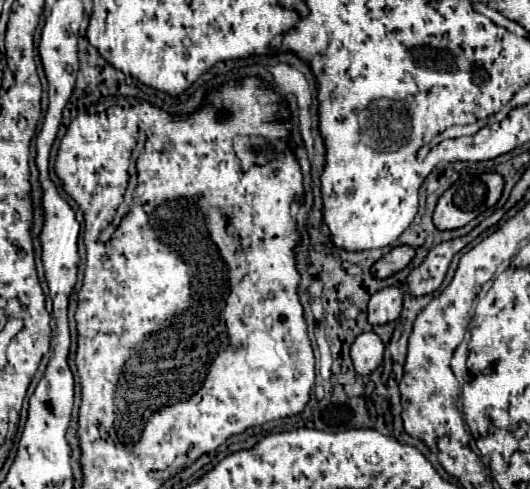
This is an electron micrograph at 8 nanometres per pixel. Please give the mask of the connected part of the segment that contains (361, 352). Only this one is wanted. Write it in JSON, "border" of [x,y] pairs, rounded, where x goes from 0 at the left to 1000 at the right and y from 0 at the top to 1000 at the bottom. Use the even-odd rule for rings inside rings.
{"border":[[[704,677],[677,685],[662,706],[662,734],[677,767],[696,767],[723,734],[723,697]]]}

